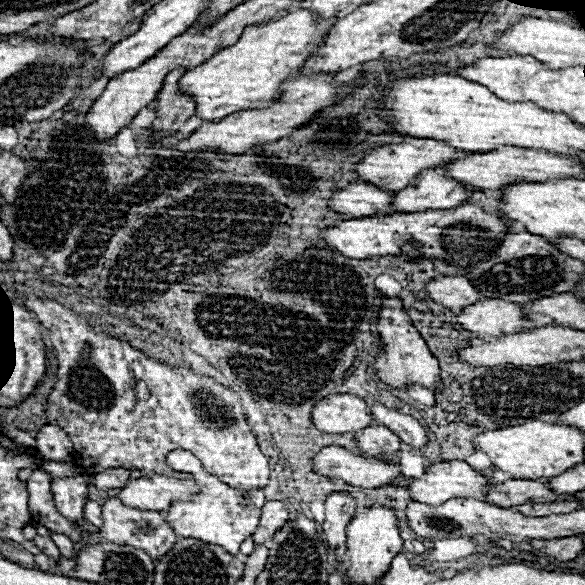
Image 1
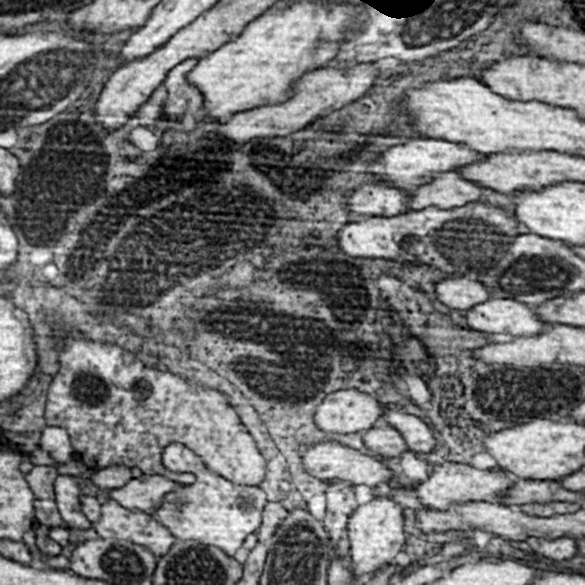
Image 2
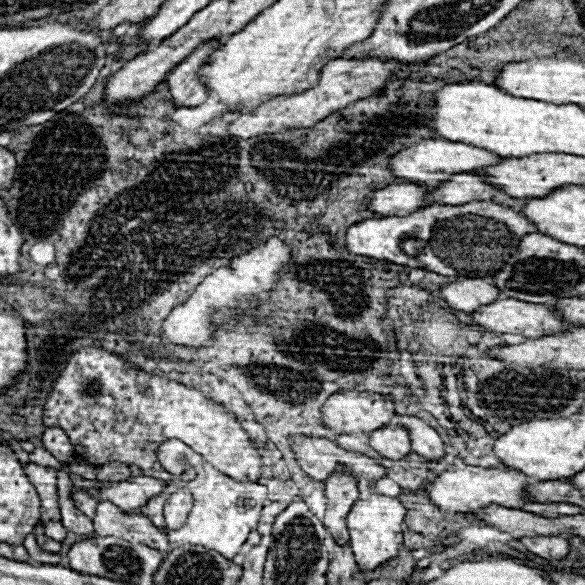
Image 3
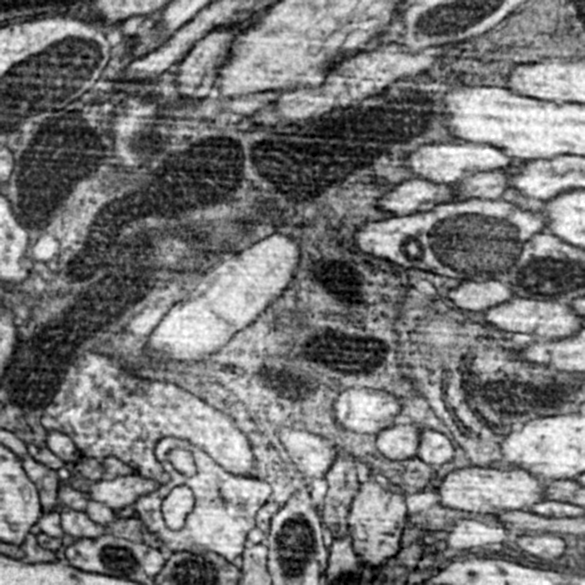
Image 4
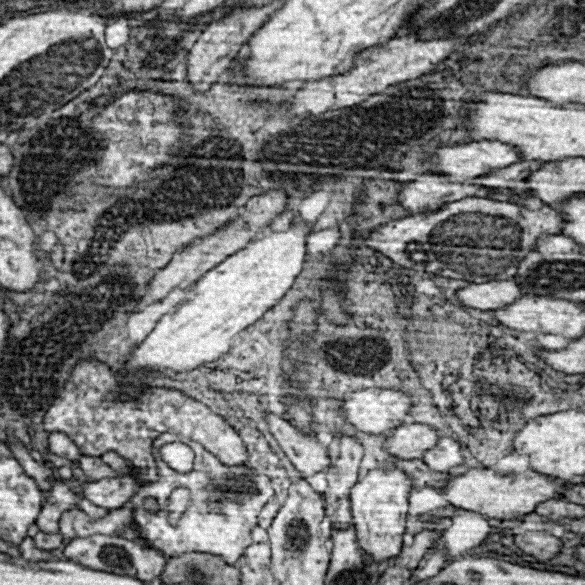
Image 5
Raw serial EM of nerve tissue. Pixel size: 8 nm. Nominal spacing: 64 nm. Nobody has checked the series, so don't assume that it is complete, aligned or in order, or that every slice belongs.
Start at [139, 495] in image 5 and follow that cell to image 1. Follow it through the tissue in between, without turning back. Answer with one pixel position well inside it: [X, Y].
[218, 516]

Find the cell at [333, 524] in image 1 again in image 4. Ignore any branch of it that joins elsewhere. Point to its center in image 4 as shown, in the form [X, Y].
[343, 477]

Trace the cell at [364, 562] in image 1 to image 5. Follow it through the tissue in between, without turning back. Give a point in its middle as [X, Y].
[379, 504]

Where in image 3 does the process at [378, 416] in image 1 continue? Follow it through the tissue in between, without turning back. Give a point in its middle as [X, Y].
[426, 442]

